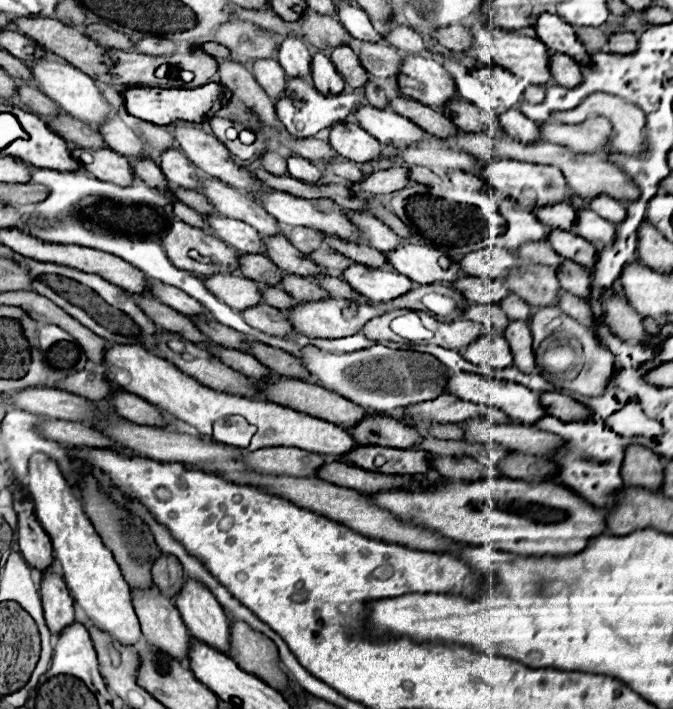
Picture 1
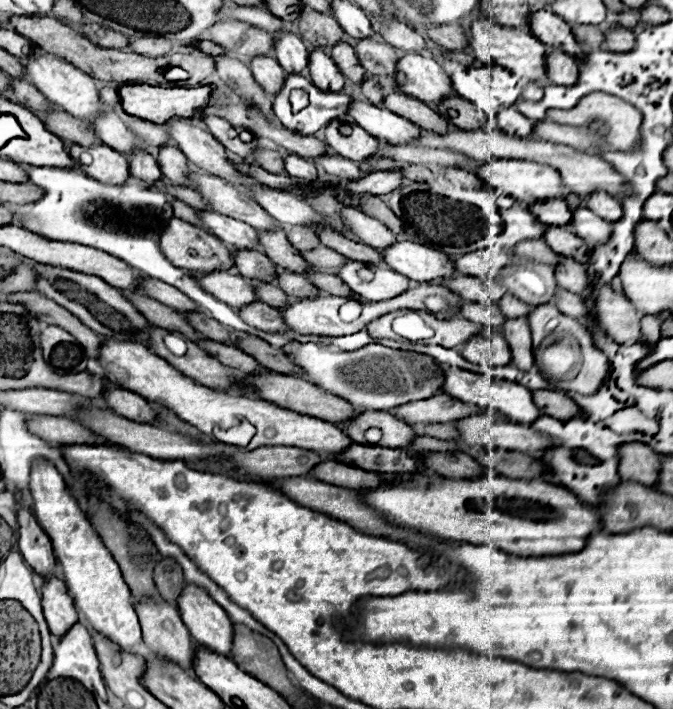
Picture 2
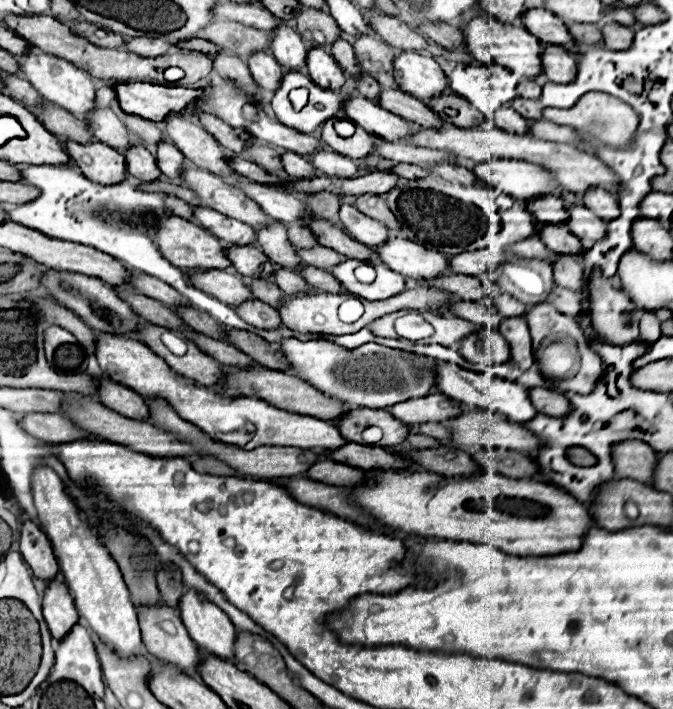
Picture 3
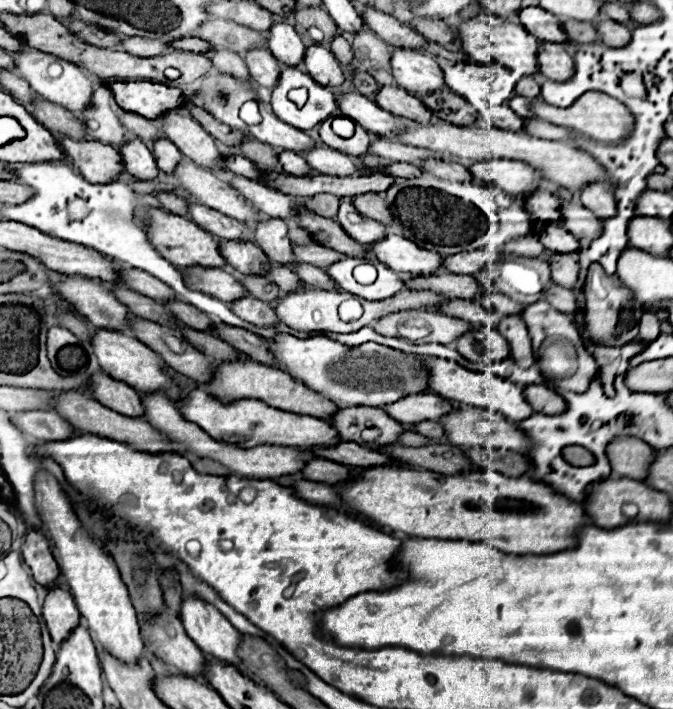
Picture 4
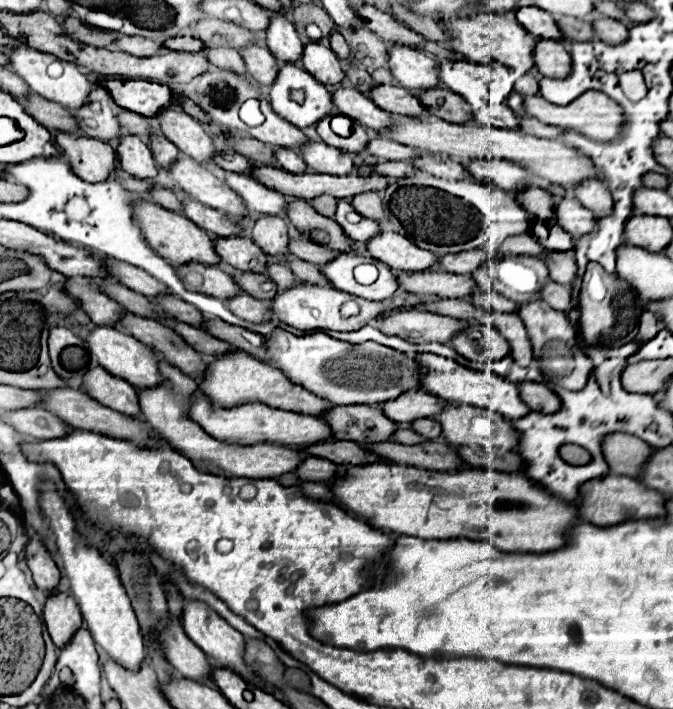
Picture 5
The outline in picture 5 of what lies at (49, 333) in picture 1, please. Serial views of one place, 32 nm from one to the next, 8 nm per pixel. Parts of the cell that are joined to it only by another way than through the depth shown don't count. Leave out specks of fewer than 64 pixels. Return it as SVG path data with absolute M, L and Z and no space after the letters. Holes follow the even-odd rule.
M52 328L50 330L50 358L52 358L52 368L56 370L56 374L60 378L72 378L72 372L64 370L64 366L60 364L60 352L68 346L78 346L82 344L82 340L78 336L74 336L68 328Z

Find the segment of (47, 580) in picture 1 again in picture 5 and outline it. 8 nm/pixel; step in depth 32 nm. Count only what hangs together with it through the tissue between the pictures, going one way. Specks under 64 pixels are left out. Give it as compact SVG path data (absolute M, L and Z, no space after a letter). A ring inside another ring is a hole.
M54 592L44 606L44 622L52 642L58 648L64 648L82 626L82 614L68 594Z

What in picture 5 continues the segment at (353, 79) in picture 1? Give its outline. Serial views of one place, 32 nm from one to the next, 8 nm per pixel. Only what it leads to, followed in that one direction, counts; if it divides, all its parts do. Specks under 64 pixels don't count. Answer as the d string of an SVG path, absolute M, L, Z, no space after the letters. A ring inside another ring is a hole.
M334 30L334 32L330 34L330 48L338 54L340 60L350 60L350 48L348 48L344 36L342 36L338 30Z

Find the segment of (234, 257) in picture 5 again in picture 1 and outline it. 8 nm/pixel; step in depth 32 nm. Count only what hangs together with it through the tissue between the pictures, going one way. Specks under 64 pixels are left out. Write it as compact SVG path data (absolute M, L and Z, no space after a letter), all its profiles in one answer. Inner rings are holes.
M240 254L238 256L238 264L240 264L242 276L246 276L250 280L258 280L258 282L270 284L270 286L280 284L282 272L264 254Z

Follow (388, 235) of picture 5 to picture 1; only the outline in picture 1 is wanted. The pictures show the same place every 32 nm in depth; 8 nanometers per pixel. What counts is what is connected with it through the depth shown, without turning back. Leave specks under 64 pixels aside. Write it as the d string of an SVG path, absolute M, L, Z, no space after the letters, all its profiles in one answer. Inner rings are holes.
M402 244L396 250L390 250L386 254L388 264L398 272L408 276L410 280L418 284L426 282L452 282L458 278L458 262L452 262L448 270L444 270L438 260L444 256L440 250L430 250L428 246L418 246L418 244Z

